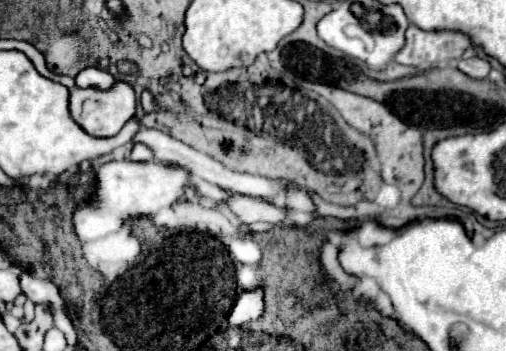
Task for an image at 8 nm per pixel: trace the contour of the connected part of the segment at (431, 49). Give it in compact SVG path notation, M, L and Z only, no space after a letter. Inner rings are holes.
M410 24L406 44L394 56L394 60L414 68L430 68L438 66L438 62L460 58L468 46L472 46L472 42L462 32L424 32Z

